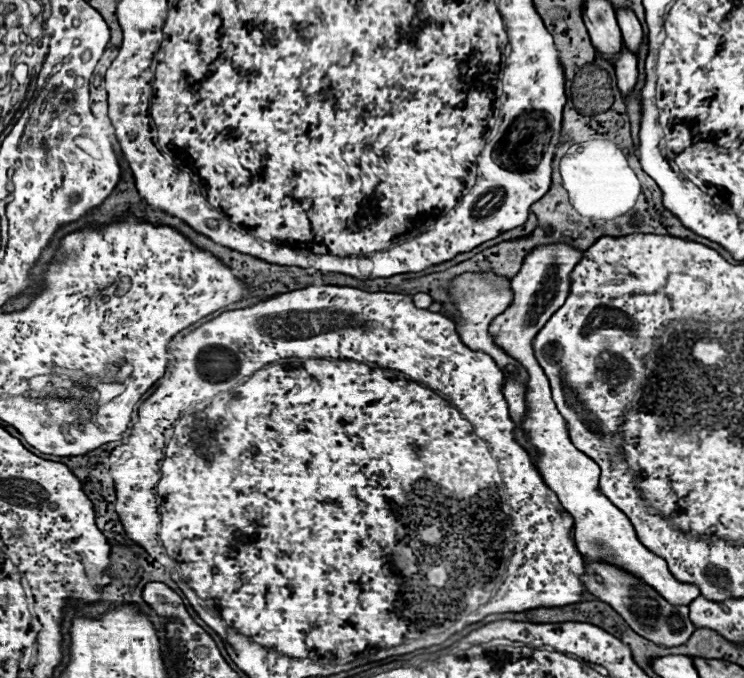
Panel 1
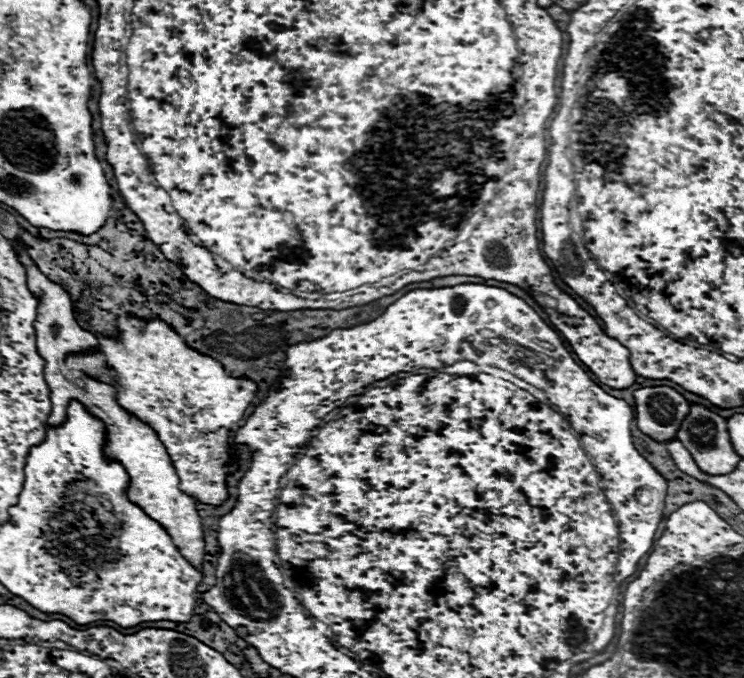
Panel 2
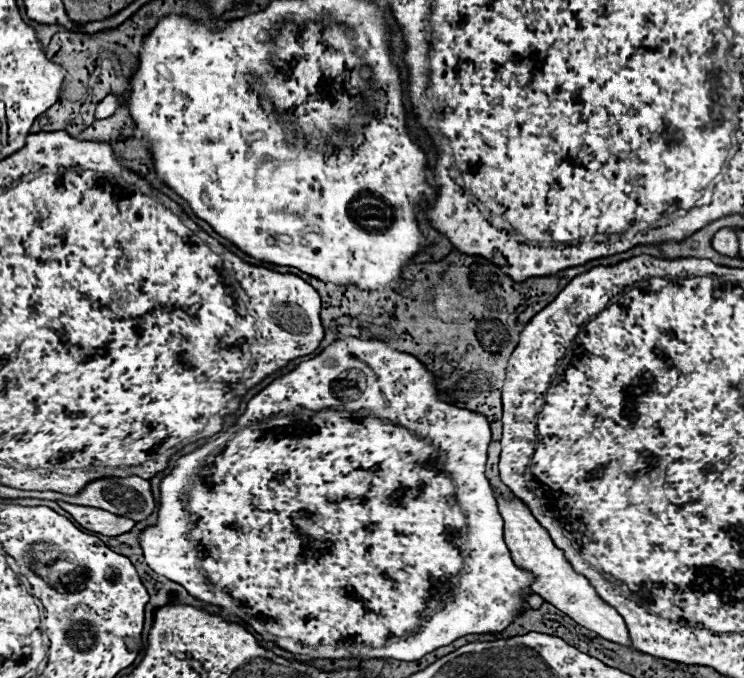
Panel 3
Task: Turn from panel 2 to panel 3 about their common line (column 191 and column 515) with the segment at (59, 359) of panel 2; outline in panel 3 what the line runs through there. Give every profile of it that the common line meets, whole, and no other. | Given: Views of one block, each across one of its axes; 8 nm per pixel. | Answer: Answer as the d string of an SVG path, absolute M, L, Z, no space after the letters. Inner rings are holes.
M496 496L496 500L498 500L498 512L504 520L504 540L512 552L514 562L520 564L520 568L536 574L536 580L532 584L532 592L540 594L546 602L550 602L552 606L556 606L558 610L568 614L580 626L596 632L598 636L602 636L606 640L612 640L616 644L624 644L624 646L634 650L632 640L630 640L628 630L626 630L626 624L624 624L624 618L612 606L604 604L604 600L600 600L600 596L596 596L596 590L592 588L592 584L584 576L574 572L574 568L564 558L564 552L554 546L548 532L528 512L528 506L524 502L520 502L518 498Z

